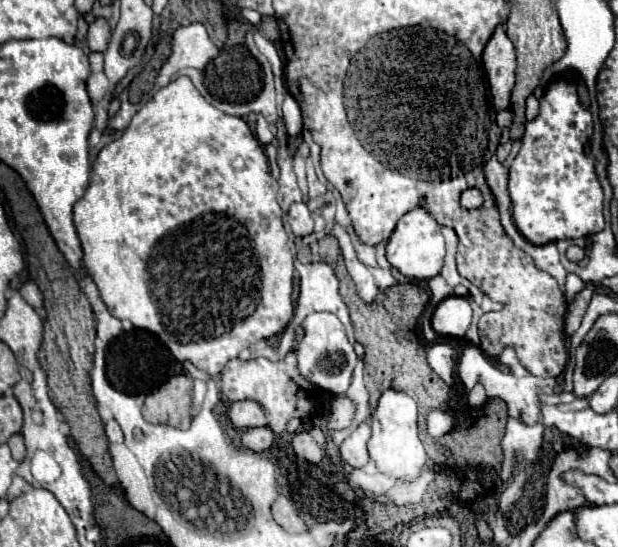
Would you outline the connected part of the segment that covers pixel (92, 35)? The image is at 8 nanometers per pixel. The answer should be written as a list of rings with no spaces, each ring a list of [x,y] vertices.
[[[97,18],[91,26],[89,26],[89,34],[87,34],[87,46],[93,52],[105,52],[111,40],[111,26],[109,20],[105,18]]]

